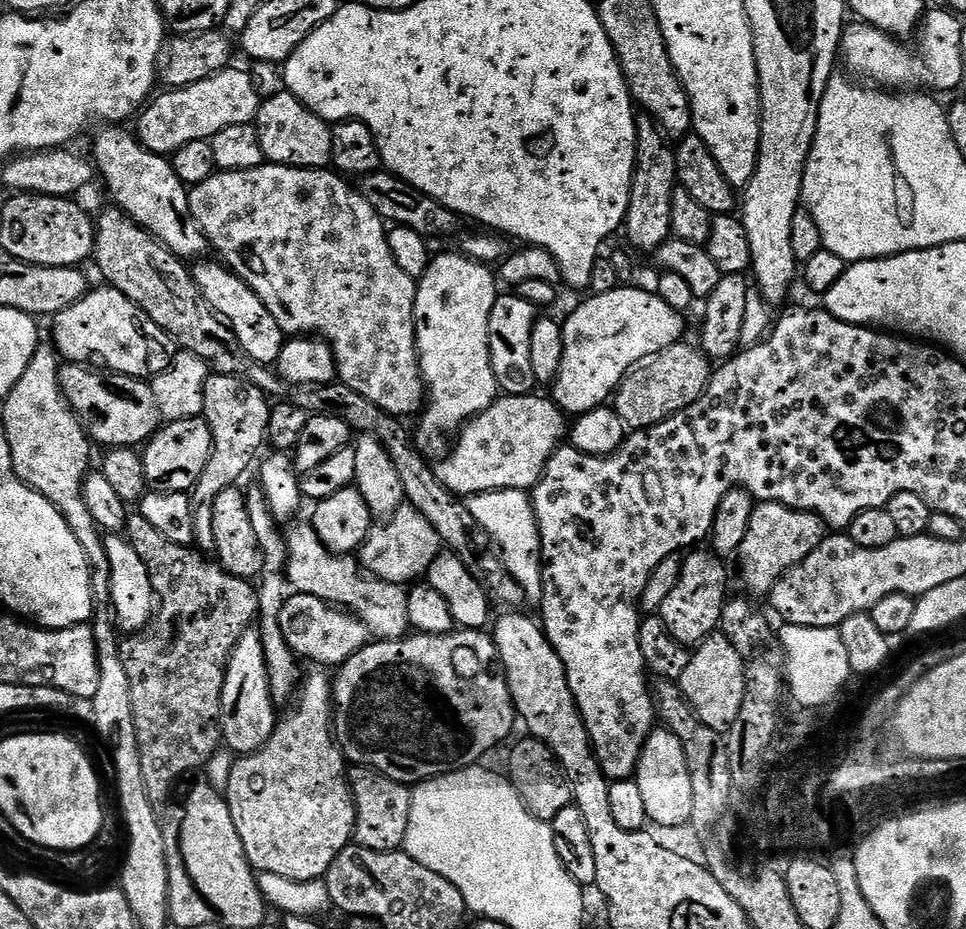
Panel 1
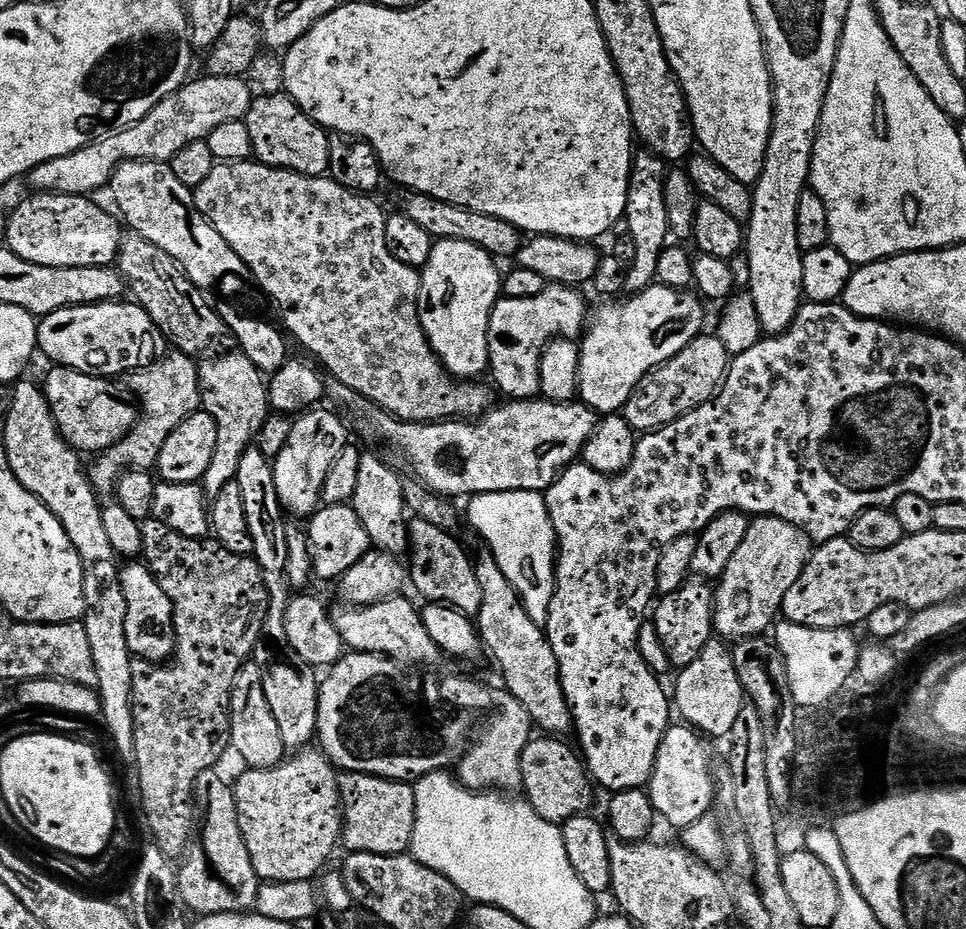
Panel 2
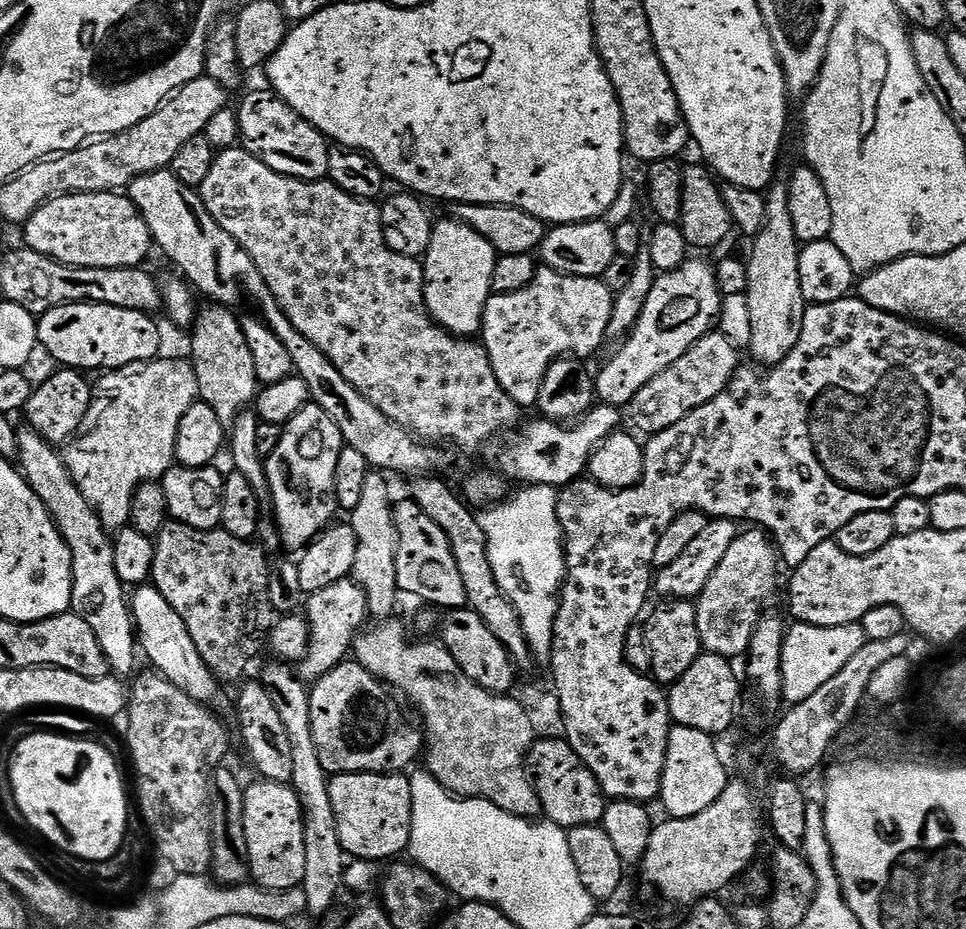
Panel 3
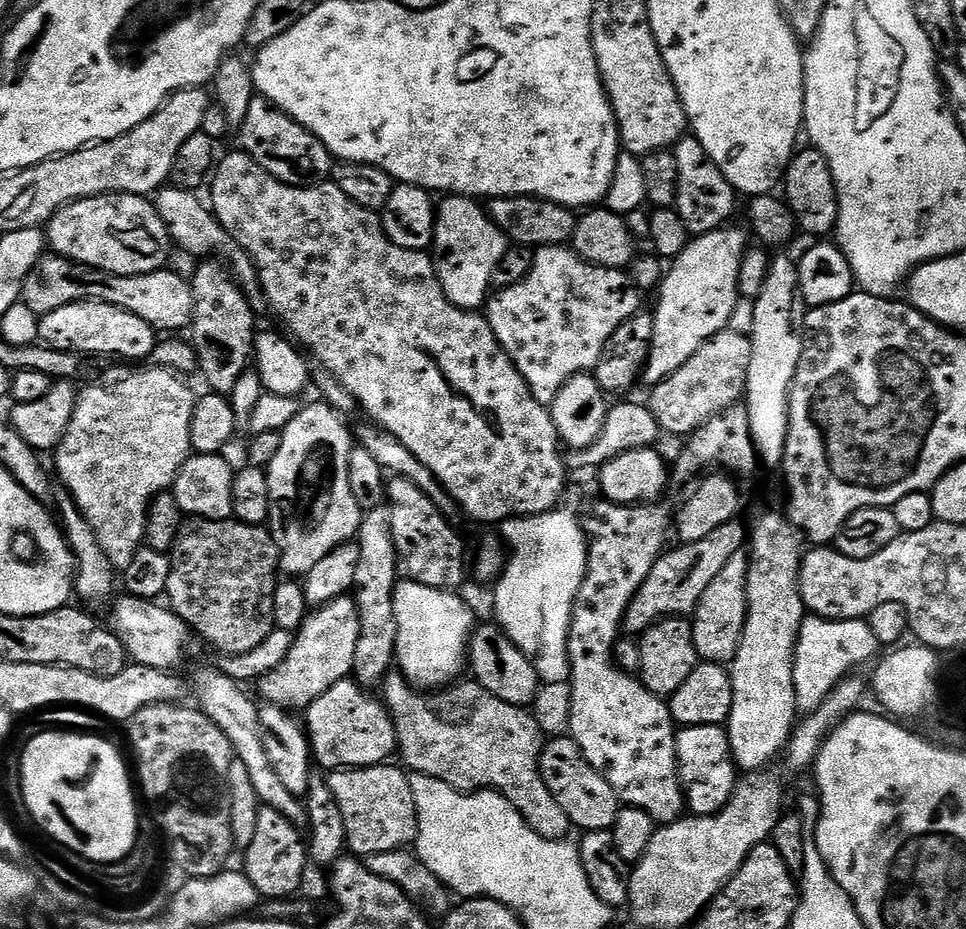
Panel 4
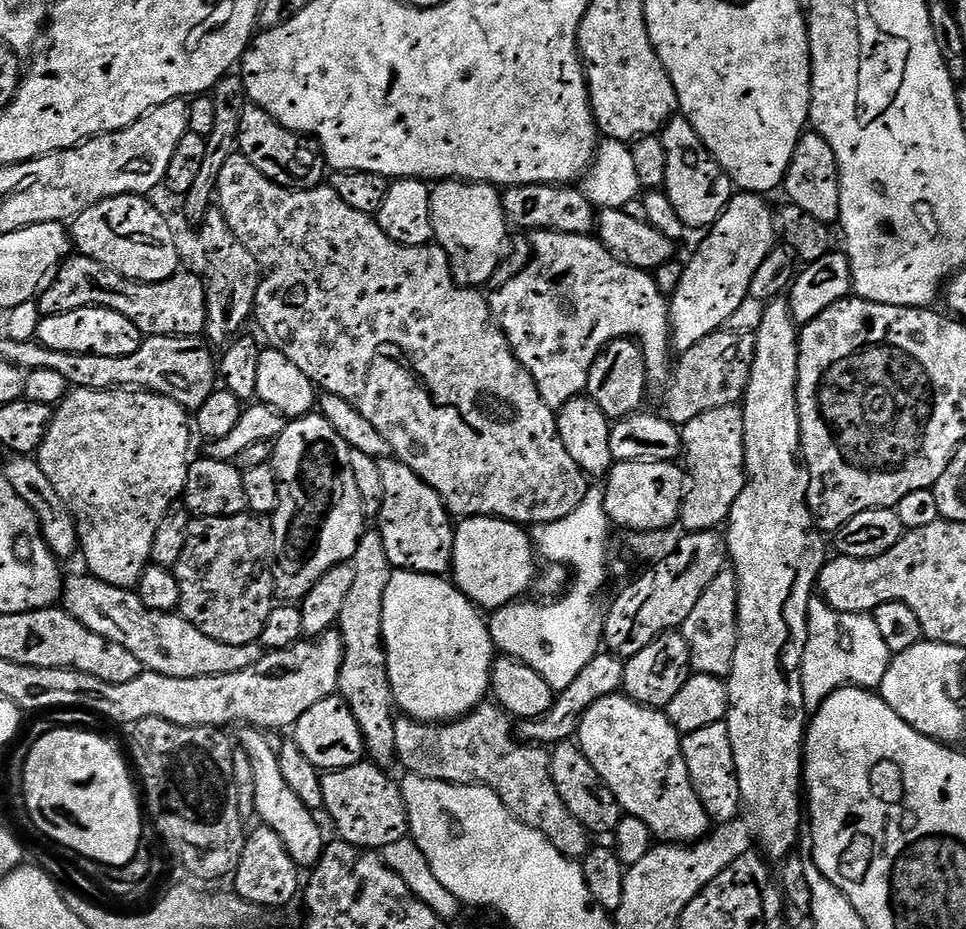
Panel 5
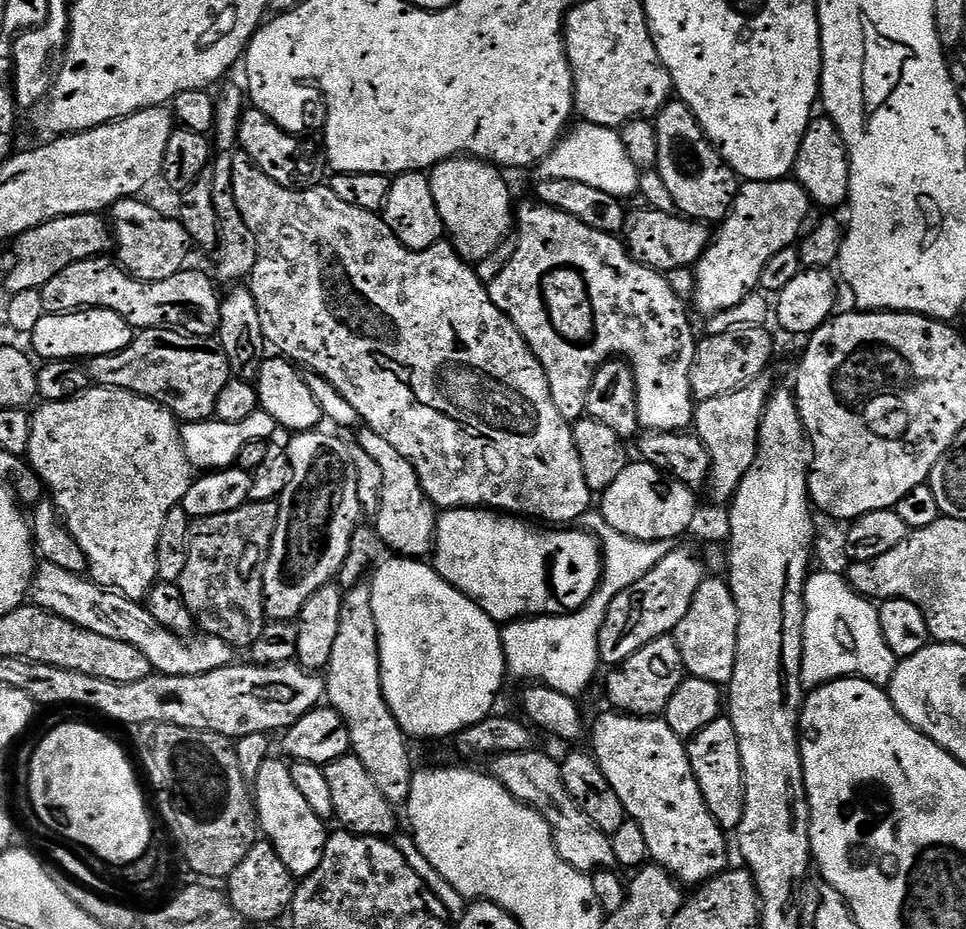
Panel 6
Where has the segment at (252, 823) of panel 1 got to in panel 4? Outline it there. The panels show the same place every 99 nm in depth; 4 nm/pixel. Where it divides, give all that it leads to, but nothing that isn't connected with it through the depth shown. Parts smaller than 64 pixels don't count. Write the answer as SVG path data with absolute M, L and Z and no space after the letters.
M261 807L258 826L254 826L254 840L243 853L242 871L254 884L254 890L269 900L283 900L297 895L304 880L304 860L306 864L306 844L302 832L291 820L287 820L278 810Z

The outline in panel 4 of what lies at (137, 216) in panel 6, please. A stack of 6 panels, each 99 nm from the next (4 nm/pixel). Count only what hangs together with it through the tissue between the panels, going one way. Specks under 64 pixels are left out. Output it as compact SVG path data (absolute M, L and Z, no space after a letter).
M107 192L105 196L91 196L85 200L76 200L72 204L68 204L64 208L52 215L51 220L46 225L46 244L49 249L57 256L63 256L66 260L72 260L75 264L85 264L91 268L97 268L103 272L110 274L122 274L123 276L138 276L140 274L150 274L151 272L161 271L165 267L164 264L168 260L168 255L174 252L174 241L167 226L162 222L162 218L158 214L155 203L151 199L135 196L134 194L126 194L125 192Z

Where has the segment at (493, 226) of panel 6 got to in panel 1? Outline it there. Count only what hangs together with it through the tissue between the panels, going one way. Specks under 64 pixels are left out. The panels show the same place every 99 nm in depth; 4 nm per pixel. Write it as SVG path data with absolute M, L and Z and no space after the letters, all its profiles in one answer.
M459 250L444 252L441 256L433 255L423 276L419 277L414 306L416 349L420 355L420 374L424 377L427 392L424 407L418 416L420 425L416 432L414 428L414 443L425 454L431 453L430 450L438 451L448 435L451 437L459 433L463 425L490 407L497 398L498 389L488 345L490 310L494 310L498 295L496 284L498 285L497 277L489 265L479 264Z

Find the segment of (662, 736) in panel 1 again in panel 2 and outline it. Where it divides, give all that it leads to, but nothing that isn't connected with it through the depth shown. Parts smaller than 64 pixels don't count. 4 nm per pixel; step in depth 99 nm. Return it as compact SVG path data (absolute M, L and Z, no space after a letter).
M673 723L666 730L658 746L658 758L654 762L652 779L646 785L646 791L652 800L657 817L677 830L689 828L694 822L705 819L713 811L716 799L716 781L714 765L708 757L708 748L703 744L701 733L683 723Z

